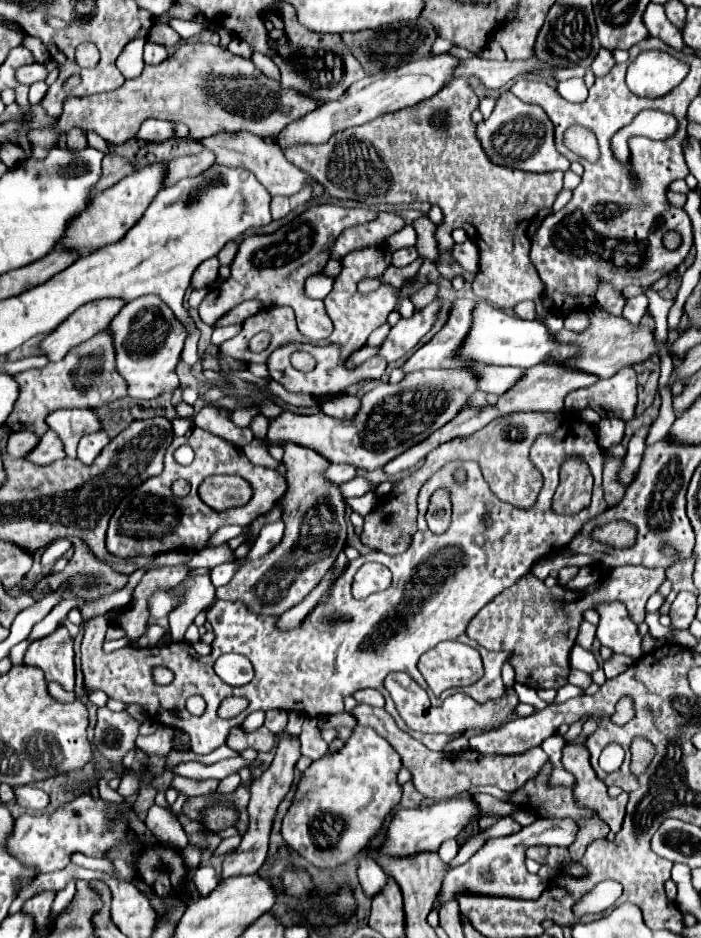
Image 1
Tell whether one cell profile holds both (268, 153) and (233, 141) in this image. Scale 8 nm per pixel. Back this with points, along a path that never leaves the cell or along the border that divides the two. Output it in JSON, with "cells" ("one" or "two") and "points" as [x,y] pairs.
{"cells":"one","points":[[251,149]]}

